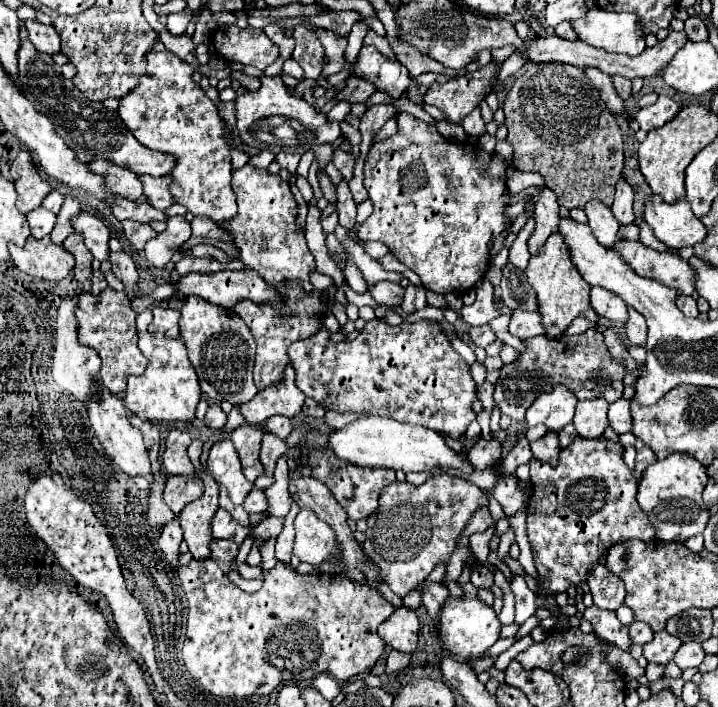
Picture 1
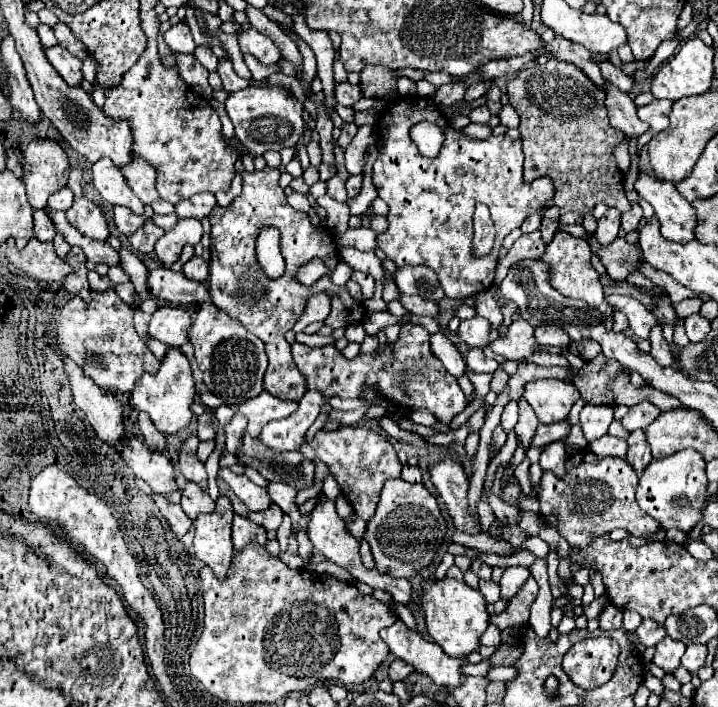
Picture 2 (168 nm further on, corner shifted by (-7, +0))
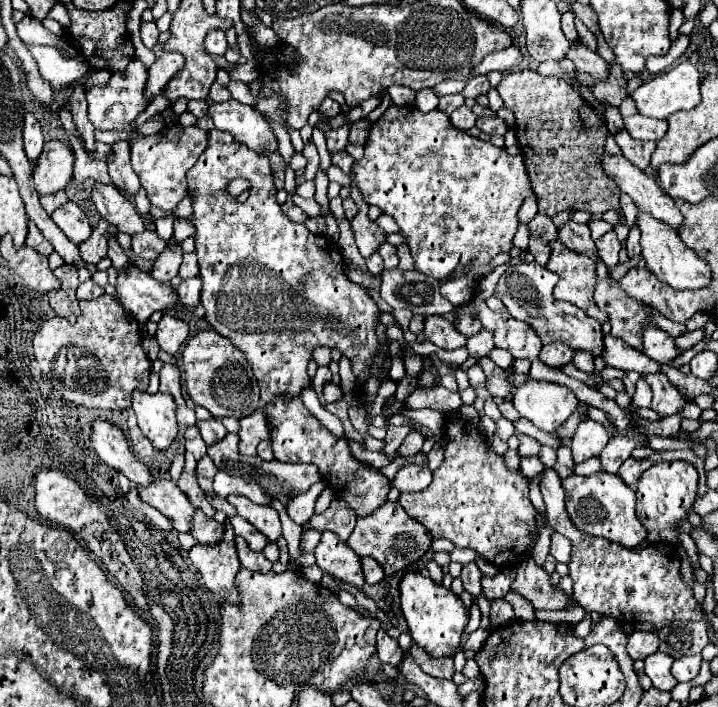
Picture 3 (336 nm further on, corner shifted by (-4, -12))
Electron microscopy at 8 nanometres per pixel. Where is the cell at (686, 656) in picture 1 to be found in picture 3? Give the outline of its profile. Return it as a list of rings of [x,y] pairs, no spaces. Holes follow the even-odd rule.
[[[700,654],[684,656],[684,658],[680,658],[680,660],[676,660],[672,664],[672,676],[678,682],[690,682],[690,680],[694,680],[698,676],[700,664],[702,664],[702,656]]]

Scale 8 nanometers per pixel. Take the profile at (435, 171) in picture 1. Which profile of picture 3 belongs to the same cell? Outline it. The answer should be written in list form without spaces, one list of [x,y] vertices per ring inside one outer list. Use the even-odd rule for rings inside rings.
[[[390,104],[390,108],[372,124],[370,136],[364,144],[364,158],[354,162],[354,176],[364,200],[378,206],[384,214],[390,214],[400,226],[400,234],[410,248],[416,270],[440,280],[442,296],[456,308],[474,298],[480,278],[494,270],[490,266],[492,258],[500,252],[512,250],[518,210],[528,196],[534,196],[522,154],[512,156],[492,142],[482,142],[480,138],[456,130],[440,110],[424,114],[416,106]],[[470,260],[476,260],[476,264],[468,276],[448,278],[458,264],[468,264]]]

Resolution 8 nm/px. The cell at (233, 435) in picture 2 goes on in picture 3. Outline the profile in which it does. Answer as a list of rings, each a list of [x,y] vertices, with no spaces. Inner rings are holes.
[[[220,420],[198,422],[196,426],[198,426],[198,430],[200,430],[200,436],[202,436],[202,440],[204,440],[208,446],[216,444],[216,440],[220,440],[220,438],[224,438],[224,436],[228,434],[228,430],[222,426],[222,422],[220,422]]]

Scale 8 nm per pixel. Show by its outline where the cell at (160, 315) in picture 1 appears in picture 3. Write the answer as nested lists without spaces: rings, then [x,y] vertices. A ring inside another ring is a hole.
[[[164,314],[162,320],[158,322],[156,328],[156,340],[160,344],[160,350],[164,350],[166,354],[178,354],[180,346],[184,344],[186,336],[188,336],[188,324],[176,316]]]

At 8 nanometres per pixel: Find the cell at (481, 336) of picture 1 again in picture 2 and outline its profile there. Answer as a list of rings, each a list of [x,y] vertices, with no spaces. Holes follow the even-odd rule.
[[[473,316],[469,320],[461,320],[459,326],[459,338],[465,340],[469,346],[477,346],[477,344],[489,344],[489,330],[491,324],[487,318],[483,316]]]

